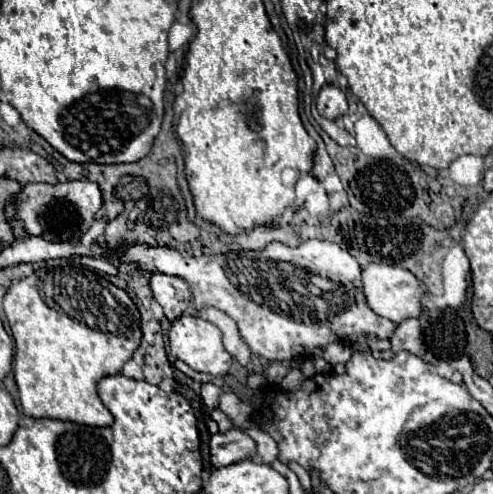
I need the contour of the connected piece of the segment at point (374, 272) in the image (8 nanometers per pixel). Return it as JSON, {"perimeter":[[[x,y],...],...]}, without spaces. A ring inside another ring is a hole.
{"perimeter":[[[371,263],[363,265],[363,293],[375,313],[395,323],[401,323],[403,319],[419,317],[419,313],[423,311],[423,299],[427,297],[427,285],[417,279],[409,269],[387,263]]]}

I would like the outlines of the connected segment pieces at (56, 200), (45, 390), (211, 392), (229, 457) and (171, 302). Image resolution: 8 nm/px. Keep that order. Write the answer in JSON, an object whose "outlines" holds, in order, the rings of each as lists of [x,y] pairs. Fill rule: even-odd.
{"outlines":[[[[65,181],[65,183],[25,183],[15,195],[15,221],[21,221],[25,231],[47,241],[75,241],[93,225],[95,213],[103,205],[103,195],[93,181]]],[[[67,259],[49,261],[33,275],[13,283],[3,299],[3,309],[15,339],[15,381],[21,395],[23,413],[33,419],[59,419],[89,427],[109,427],[113,415],[97,395],[97,383],[107,375],[121,373],[123,365],[141,345],[141,315],[131,297],[105,277],[75,267]]],[[[209,383],[209,387],[203,387],[201,389],[201,397],[203,397],[203,401],[205,401],[205,405],[209,409],[217,409],[219,395],[221,395],[221,389],[217,385],[213,385],[213,383]]],[[[233,427],[225,433],[217,433],[209,441],[213,467],[225,467],[257,453],[257,443],[241,429]]],[[[155,271],[151,275],[151,291],[155,301],[163,307],[163,313],[169,321],[175,321],[177,317],[187,311],[189,301],[191,301],[191,291],[189,285],[173,275],[165,275]]]]}

